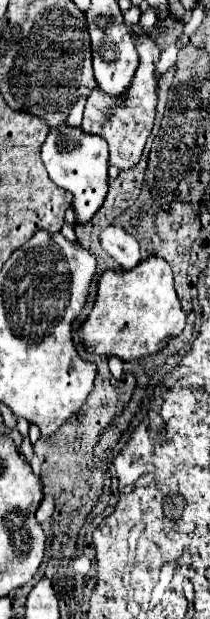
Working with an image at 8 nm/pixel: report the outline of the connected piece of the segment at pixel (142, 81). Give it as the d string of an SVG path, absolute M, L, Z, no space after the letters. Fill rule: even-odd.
M150 32L136 34L136 50L140 54L140 66L134 74L134 82L130 84L130 90L118 98L118 104L108 94L102 94L102 90L94 88L88 96L86 108L84 108L84 122L82 128L92 134L100 134L106 138L110 146L110 164L118 166L120 170L132 168L140 162L144 144L150 136L150 130L154 126L156 118L156 102L158 102L158 76L156 76L156 64L160 60L160 48L156 42L156 36ZM106 110L114 110L110 118L106 118Z

